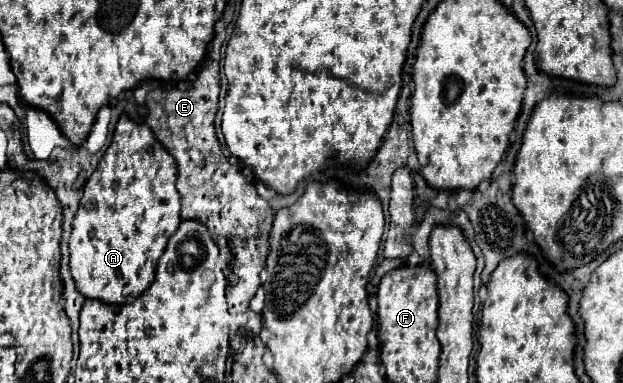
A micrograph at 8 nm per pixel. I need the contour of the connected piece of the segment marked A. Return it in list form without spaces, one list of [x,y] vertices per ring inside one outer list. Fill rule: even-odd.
[[[120,115],[116,131],[114,131],[114,139],[112,139],[110,147],[106,149],[104,157],[100,159],[96,171],[92,173],[92,177],[84,185],[84,195],[82,195],[82,201],[80,201],[80,209],[78,209],[78,213],[76,213],[74,221],[72,221],[72,235],[70,235],[70,245],[68,245],[70,247],[70,273],[74,277],[76,289],[86,299],[98,299],[98,301],[108,303],[108,305],[122,305],[126,301],[126,297],[140,297],[148,289],[148,285],[154,281],[156,265],[158,265],[160,255],[166,249],[168,237],[172,237],[176,233],[178,225],[180,225],[180,195],[178,195],[178,189],[176,189],[176,163],[162,149],[164,147],[154,139],[154,133],[146,125],[134,123],[132,119],[128,119],[128,115]]]

